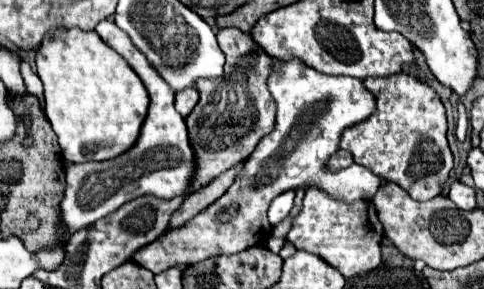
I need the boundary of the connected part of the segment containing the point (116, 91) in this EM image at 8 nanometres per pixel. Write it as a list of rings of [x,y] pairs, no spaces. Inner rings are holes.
[[[51,29],[37,49],[35,63],[45,87],[45,113],[67,161],[103,161],[133,147],[149,95],[137,73],[95,31]]]

